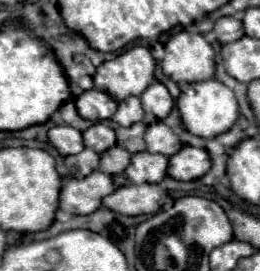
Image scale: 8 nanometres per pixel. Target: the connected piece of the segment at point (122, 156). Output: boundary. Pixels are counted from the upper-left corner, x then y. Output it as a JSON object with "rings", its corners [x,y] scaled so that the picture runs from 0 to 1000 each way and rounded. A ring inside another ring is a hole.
{"rings":[[[435,539],[388,568],[381,627],[419,649],[442,649],[442,642],[465,642],[496,613],[496,598],[504,598],[504,568],[465,539]]]}

